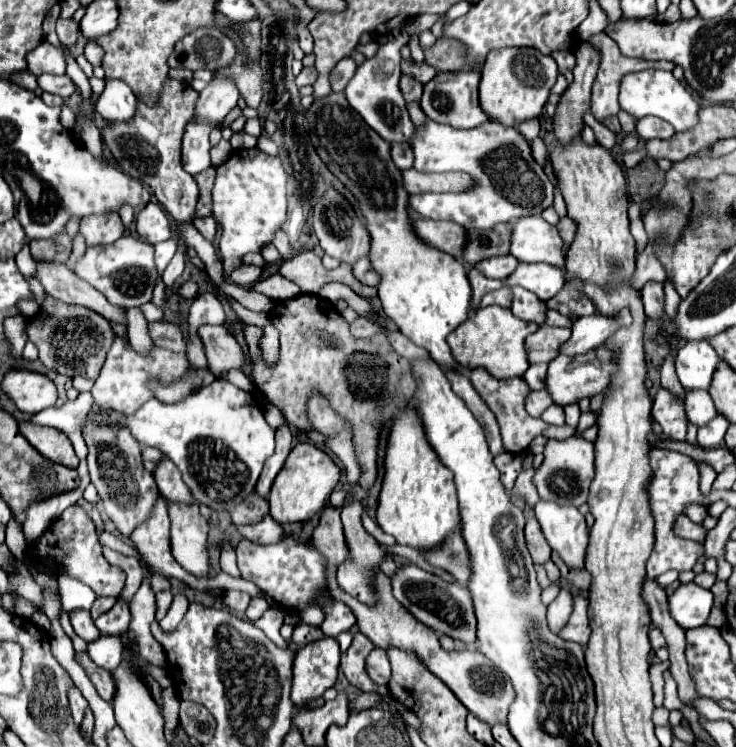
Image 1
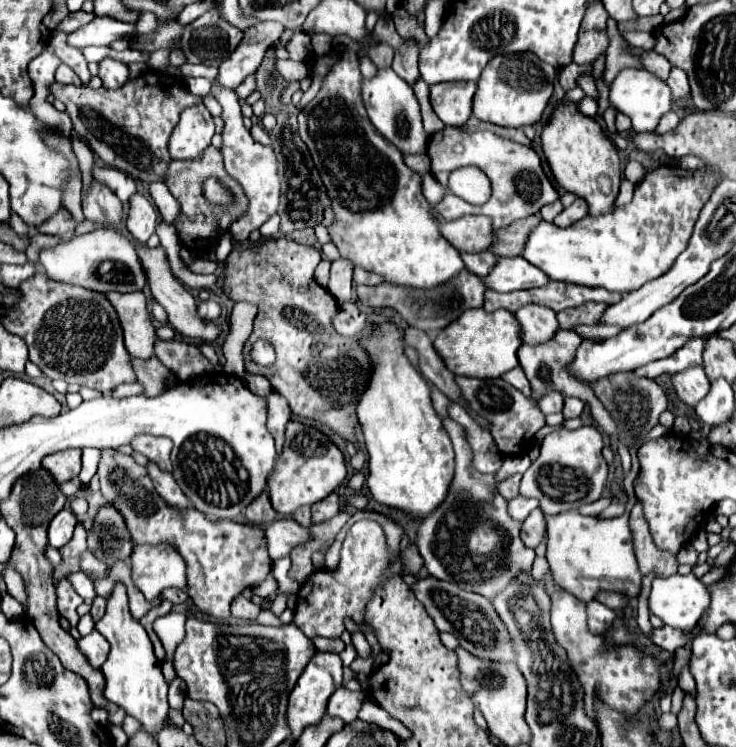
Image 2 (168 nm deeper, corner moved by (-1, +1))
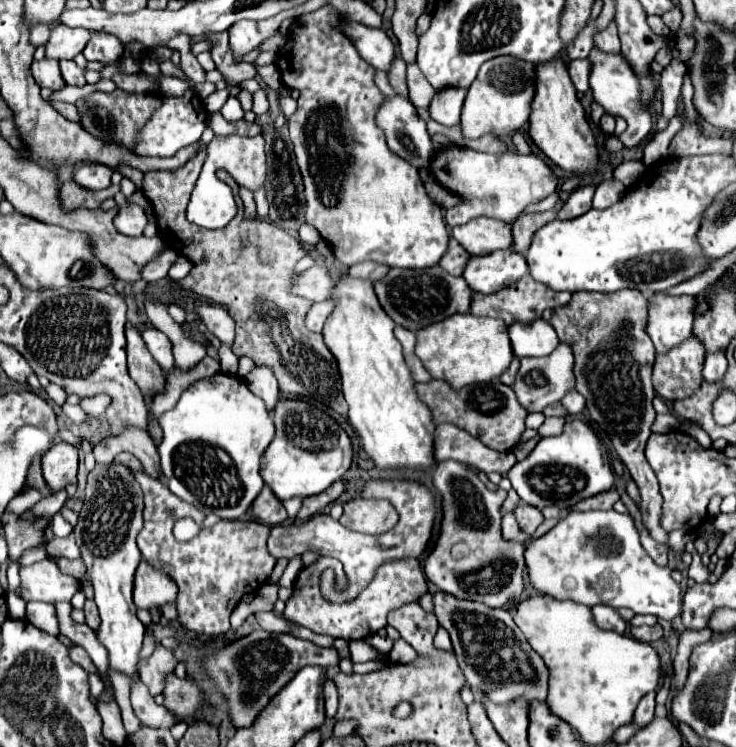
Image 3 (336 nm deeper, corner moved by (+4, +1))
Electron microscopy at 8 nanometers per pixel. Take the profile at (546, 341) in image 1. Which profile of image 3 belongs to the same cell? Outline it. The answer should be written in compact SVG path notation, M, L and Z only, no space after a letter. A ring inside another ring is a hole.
M560 343L552 355L546 357L524 357L520 359L520 369L514 381L514 393L518 397L518 401L528 409L528 411L542 411L546 405L560 401L568 391L572 391L576 387L576 379L574 379L574 357L572 357L572 349L566 343Z

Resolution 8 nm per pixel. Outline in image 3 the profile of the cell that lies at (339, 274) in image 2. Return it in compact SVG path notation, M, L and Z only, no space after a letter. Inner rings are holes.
M314 265L312 269L308 269L306 273L300 273L294 281L292 293L302 295L310 301L326 301L332 297L332 289L334 289L334 277L330 275L330 271L326 267Z

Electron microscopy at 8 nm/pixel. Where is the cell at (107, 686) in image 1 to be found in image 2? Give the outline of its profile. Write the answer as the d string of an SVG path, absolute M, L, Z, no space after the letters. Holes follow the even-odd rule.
M39 469L23 479L19 479L11 491L11 499L1 503L1 515L7 521L7 525L15 531L17 539L15 539L15 547L11 553L11 559L7 561L7 565L11 565L15 571L21 573L23 581L25 581L25 593L27 593L27 617L35 623L39 635L43 637L45 645L61 659L63 667L81 675L91 691L91 699L93 705L99 709L105 709L108 712L108 725L121 726L126 716L125 711L114 703L103 699L103 687L105 687L105 677L99 669L91 667L87 663L87 659L83 659L83 655L77 649L75 639L59 625L59 613L55 607L55 589L51 583L53 577L53 563L47 559L45 549L47 549L47 527L51 523L51 519L63 509L67 497L59 491L59 485L53 481L53 477L45 471Z

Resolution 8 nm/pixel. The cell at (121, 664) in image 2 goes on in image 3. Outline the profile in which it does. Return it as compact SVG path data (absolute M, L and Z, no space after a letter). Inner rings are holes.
M110 465L110 467L94 467L88 475L86 497L78 517L78 525L74 527L76 543L82 551L82 559L92 577L94 585L94 601L98 605L102 623L98 627L100 643L108 649L110 669L120 671L130 677L132 683L140 681L138 663L142 651L144 625L136 617L136 605L132 601L132 583L134 571L142 559L136 535L142 529L142 491L128 467Z

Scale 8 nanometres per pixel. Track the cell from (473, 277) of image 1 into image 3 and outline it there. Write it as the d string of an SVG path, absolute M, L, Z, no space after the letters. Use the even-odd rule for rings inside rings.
M440 265L422 271L390 269L384 279L374 283L374 291L382 309L392 317L392 321L414 333L432 323L448 319L450 315L468 313L472 301L472 289L466 285L464 277L452 277Z

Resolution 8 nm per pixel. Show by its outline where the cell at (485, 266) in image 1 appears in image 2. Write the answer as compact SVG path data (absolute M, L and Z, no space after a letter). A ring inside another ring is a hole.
M483 251L483 253L461 253L461 259L467 271L483 277L493 269L497 257L491 251Z

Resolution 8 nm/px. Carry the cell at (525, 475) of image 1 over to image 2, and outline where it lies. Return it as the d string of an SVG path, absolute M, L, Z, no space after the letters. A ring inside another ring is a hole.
M515 497L509 501L509 515L515 519L515 521L523 521L535 507L539 507L539 501L535 499L525 499L525 497Z

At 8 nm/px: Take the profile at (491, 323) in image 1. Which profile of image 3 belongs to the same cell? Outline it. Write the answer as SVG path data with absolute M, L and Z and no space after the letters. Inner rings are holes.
M472 313L452 315L442 323L424 327L416 337L416 355L422 359L424 367L434 379L446 379L452 387L492 381L500 377L514 359L514 351L506 335L506 323L502 319L474 317Z

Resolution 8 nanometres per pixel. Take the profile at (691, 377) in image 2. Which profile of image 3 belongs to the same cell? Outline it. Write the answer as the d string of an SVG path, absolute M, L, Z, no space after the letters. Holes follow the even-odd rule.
M694 337L666 355L658 355L652 375L656 393L666 401L690 397L702 383L704 357L706 351L702 351L702 345Z

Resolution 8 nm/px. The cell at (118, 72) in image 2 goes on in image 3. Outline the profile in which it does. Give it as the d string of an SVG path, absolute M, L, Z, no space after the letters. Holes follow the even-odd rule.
M96 33L94 39L90 39L90 43L86 45L86 49L82 53L88 61L112 65L122 57L124 49L122 49L122 43L116 37L106 35L106 33Z

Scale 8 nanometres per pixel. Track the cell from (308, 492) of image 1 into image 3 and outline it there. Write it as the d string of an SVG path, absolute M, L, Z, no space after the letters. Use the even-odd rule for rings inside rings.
M280 399L272 417L276 435L262 457L260 475L280 501L318 495L348 471L352 463L350 439L326 411L308 401Z

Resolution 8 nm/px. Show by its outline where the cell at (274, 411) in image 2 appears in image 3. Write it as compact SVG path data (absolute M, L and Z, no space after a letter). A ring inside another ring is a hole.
M254 367L246 375L246 385L254 395L258 395L266 403L268 411L274 411L276 403L280 401L280 391L274 373L268 367Z

